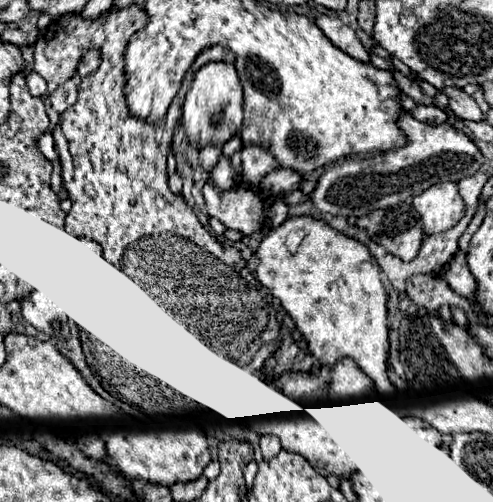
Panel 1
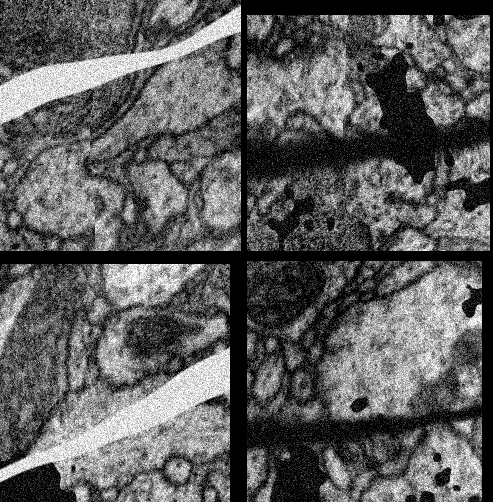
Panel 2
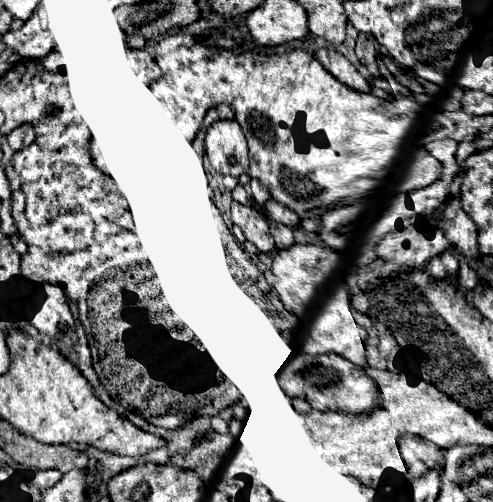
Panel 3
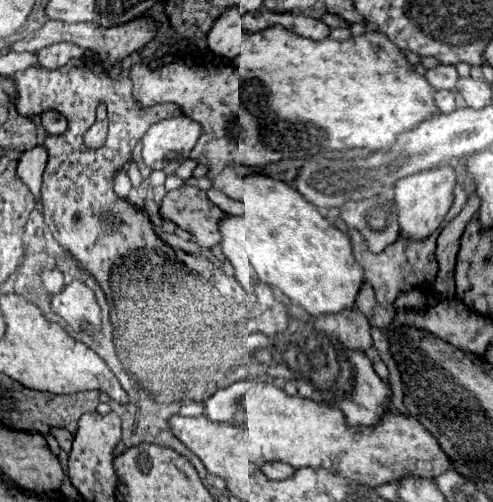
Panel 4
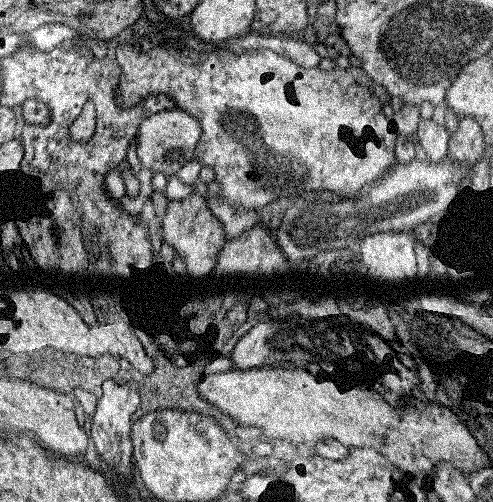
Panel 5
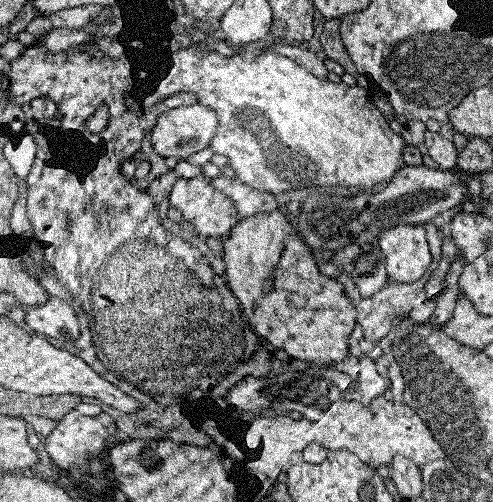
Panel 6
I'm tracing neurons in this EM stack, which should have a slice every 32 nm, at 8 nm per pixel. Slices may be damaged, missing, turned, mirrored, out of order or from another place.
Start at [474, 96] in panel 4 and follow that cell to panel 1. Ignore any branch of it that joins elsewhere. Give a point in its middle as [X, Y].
[461, 103]

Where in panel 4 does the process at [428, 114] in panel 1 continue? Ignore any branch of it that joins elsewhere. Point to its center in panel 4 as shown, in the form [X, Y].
[445, 102]

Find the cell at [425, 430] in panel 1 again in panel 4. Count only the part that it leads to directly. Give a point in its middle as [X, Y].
[420, 494]

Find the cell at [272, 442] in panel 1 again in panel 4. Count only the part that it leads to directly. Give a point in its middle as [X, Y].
[275, 471]

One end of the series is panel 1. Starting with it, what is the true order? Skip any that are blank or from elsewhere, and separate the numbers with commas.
1, 3, 2, 6, 5, 4

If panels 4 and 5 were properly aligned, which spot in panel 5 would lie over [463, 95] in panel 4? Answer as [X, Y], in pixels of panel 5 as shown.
[422, 145]

